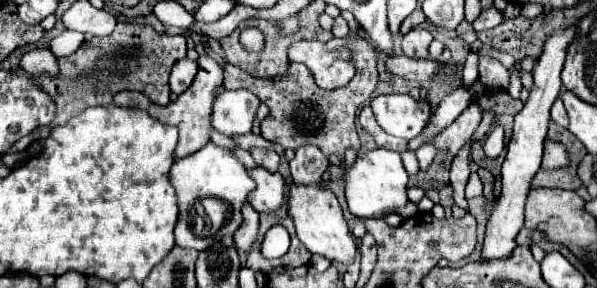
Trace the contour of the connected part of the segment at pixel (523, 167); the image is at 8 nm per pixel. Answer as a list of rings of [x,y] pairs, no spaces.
[[[571,25],[565,31],[553,33],[547,39],[541,57],[535,61],[535,69],[533,69],[535,87],[533,87],[533,91],[531,91],[525,107],[515,115],[513,135],[511,135],[511,141],[507,145],[507,157],[505,157],[505,163],[503,163],[503,169],[501,169],[503,191],[501,191],[501,199],[497,201],[497,207],[491,213],[489,223],[487,223],[485,245],[483,245],[483,259],[503,259],[503,257],[509,257],[511,251],[517,247],[515,235],[523,227],[525,197],[529,193],[529,183],[531,183],[533,175],[541,167],[543,143],[545,143],[547,123],[549,123],[549,109],[551,109],[553,101],[559,97],[559,91],[561,91],[561,77],[559,77],[559,73],[563,69],[565,49],[573,41],[573,35],[575,35],[575,25]]]

